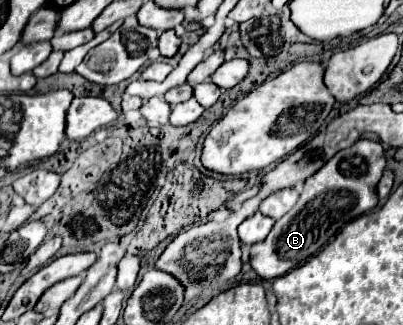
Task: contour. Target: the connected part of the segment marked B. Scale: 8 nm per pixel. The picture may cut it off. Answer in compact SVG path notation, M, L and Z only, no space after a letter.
M361 139L349 149L335 153L327 165L319 169L317 175L305 181L303 193L295 207L275 221L269 237L251 247L251 267L263 279L275 279L283 273L303 265L307 259L315 257L339 229L351 219L371 211L377 205L377 181L385 169L385 151L379 143Z

